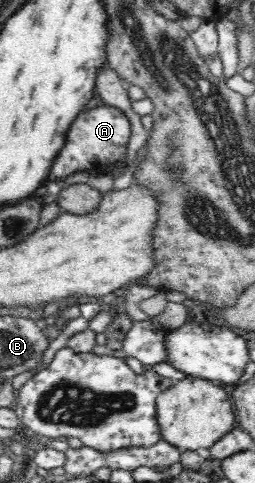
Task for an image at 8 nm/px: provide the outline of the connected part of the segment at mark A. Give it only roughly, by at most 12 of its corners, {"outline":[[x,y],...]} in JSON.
{"outline":[[109,105],[71,123],[47,178],[123,160],[131,124]]}

